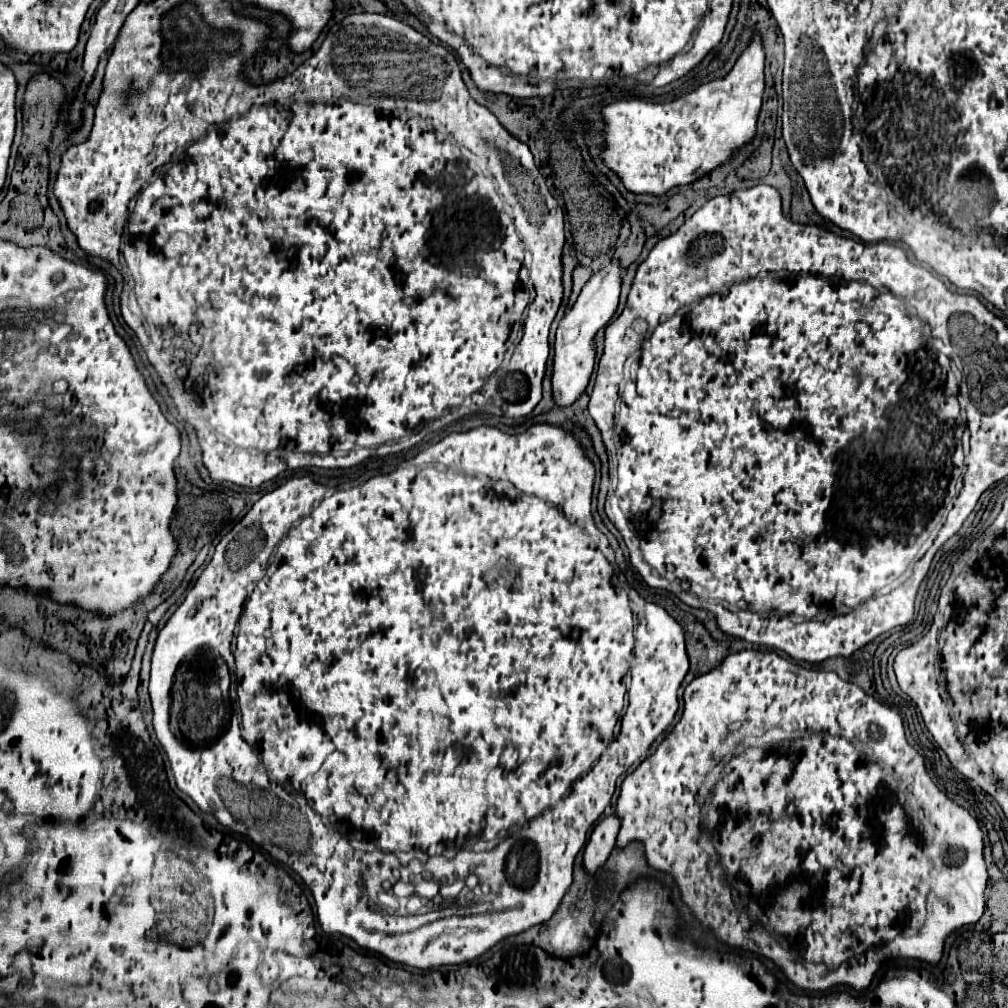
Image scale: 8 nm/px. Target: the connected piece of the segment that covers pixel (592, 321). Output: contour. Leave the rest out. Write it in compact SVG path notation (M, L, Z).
M611 258L597 274L589 278L583 286L577 302L559 322L557 338L555 338L555 358L553 358L553 396L557 406L573 404L581 392L587 388L589 376L595 364L595 336L599 330L607 326L613 312L619 304L619 290L621 290L623 266L619 258Z

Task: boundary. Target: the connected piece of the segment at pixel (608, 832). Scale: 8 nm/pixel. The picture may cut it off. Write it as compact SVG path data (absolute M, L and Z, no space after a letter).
M613 814L603 818L595 826L595 830L583 850L583 864L589 874L595 874L595 870L601 868L605 864L605 860L609 858L611 850L615 848L617 830L619 830L619 822L617 822L617 816L613 816Z

